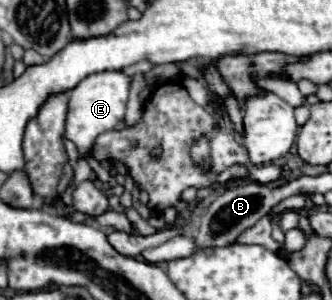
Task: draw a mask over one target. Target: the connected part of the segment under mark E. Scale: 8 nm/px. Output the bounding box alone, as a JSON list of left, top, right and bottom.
[65,70,131,154]

